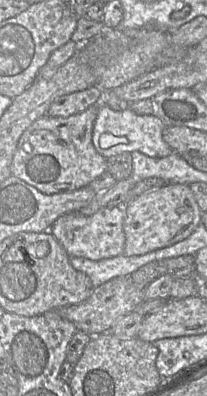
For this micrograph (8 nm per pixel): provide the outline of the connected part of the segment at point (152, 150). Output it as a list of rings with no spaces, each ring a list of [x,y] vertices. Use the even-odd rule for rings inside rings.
[[[100,103],[93,127],[93,145],[96,151],[106,159],[134,151],[141,152],[149,157],[162,158],[173,152],[163,139],[165,128],[166,125],[156,114],[138,115],[130,108],[115,111],[107,105]]]

